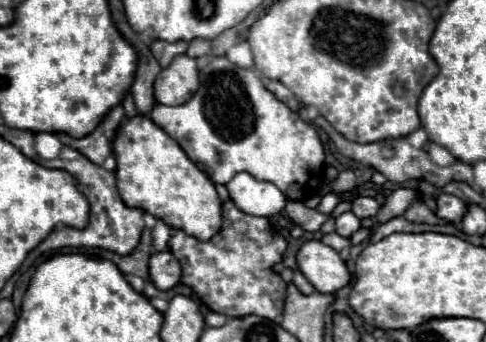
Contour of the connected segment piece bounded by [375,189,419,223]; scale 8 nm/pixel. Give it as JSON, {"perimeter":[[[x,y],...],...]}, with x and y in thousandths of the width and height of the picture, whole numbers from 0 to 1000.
{"perimeter":[[[817,553],[796,576],[796,594],[784,605],[780,629],[772,635],[776,652],[792,652],[796,640],[805,640],[809,629],[829,629],[833,611],[862,576],[862,564],[854,553]]]}

